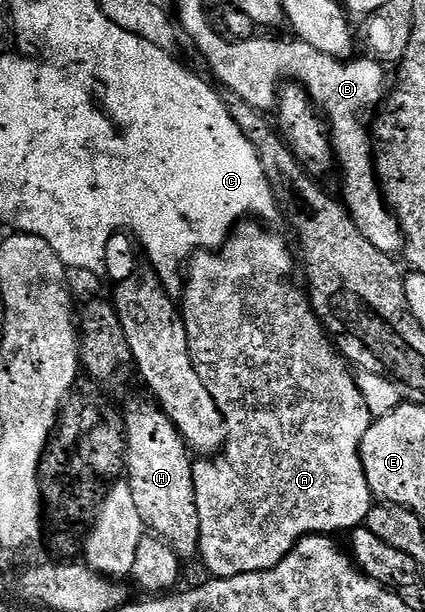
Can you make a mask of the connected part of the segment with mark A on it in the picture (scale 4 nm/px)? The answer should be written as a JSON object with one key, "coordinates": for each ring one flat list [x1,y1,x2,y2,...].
{"coordinates":[[248,218,235,225,222,248,196,252,186,265,185,287,181,292,181,297,183,296,181,311,183,320,187,323,191,361,197,374,201,374,201,382,205,382,205,390,213,394,213,402,217,402,227,427,227,441,223,444,222,452,214,458,196,459,193,464,197,514,201,518,198,559,203,560,204,566,211,571,210,575,215,578,269,570,287,557,289,550,293,550,293,546,302,536,339,534,335,532,350,533,366,521,369,510,373,507,371,487,365,478,359,453,373,414,367,409,367,403,361,394,356,377,354,375,351,377,352,369,329,343,328,333,320,317,313,311,310,299,304,293,302,296,299,292,287,292,291,288,287,279,290,278,291,271,297,268,297,260,293,252,291,257,286,242,277,233,270,232,267,228,270,227,266,223]]}

